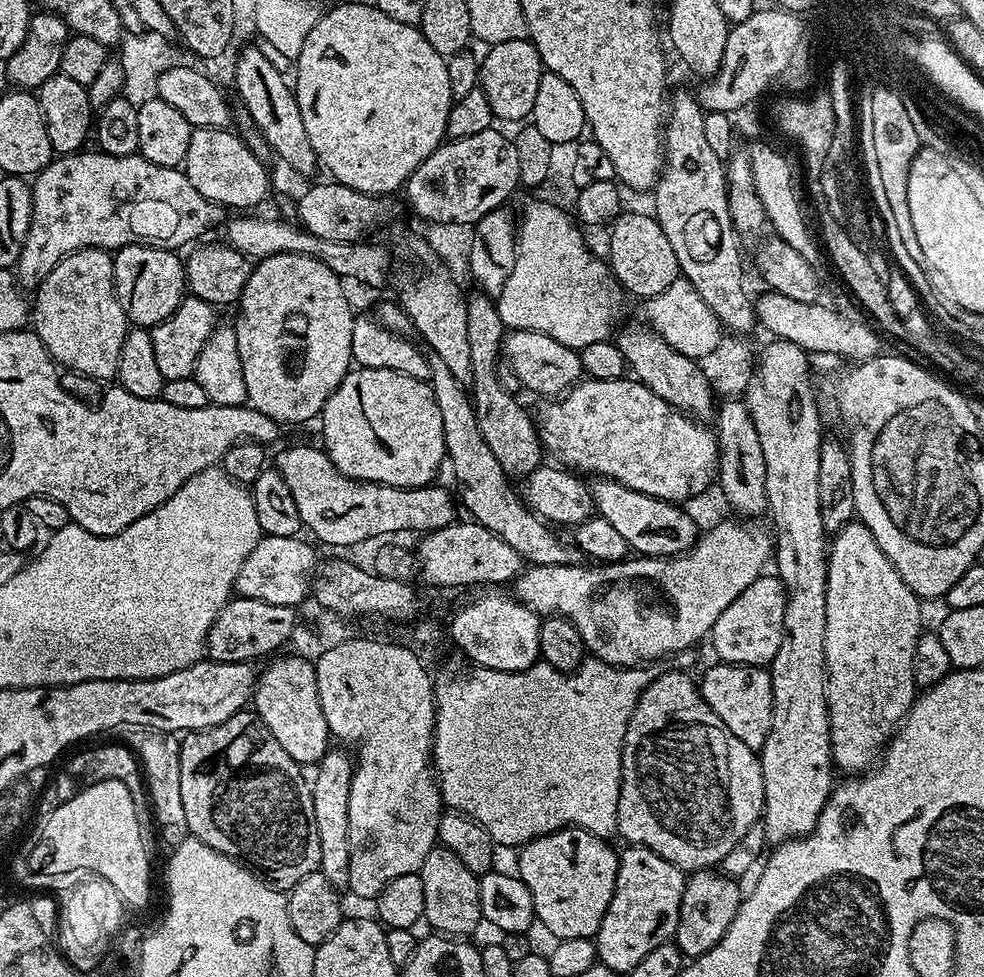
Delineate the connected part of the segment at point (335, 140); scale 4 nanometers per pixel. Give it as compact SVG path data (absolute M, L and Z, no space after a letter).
M375 3L368 4L340 4L321 15L320 21L306 34L306 42L302 42L302 54L294 62L294 91L298 110L302 110L302 123L306 126L306 135L310 137L310 146L314 146L314 154L321 169L329 172L331 179L342 186L350 186L350 190L364 192L368 196L377 198L387 197L387 192L399 193L407 184L410 174L434 154L434 150L445 143L448 131L448 119L452 113L453 99L450 90L450 77L446 74L447 59L440 56L430 43L423 37L419 27L406 22L394 22L382 10L376 8Z

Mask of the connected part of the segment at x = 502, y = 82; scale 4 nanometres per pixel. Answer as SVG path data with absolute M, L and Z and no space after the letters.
M511 40L491 45L488 52L480 60L479 88L486 94L490 102L490 110L497 121L527 121L534 110L534 97L538 91L538 82L542 65L538 50L531 40Z

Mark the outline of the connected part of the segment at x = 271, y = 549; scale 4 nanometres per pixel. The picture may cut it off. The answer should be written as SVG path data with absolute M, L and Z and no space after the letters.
M261 535L258 546L250 550L246 562L242 562L242 570L238 570L235 595L287 608L300 606L304 599L307 601L312 587L312 577L318 567L318 555L316 556L315 550L306 541L300 539L299 535Z

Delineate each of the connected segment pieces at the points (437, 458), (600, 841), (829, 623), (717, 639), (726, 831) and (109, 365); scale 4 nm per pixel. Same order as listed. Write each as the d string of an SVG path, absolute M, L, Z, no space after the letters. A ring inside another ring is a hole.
M353 367L324 403L318 417L319 424L320 432L324 435L322 447L330 462L334 462L342 474L355 480L369 480L395 488L426 488L435 481L432 479L440 463L443 465L446 460L442 410L438 410L431 383L394 370Z
M559 828L557 832L534 838L519 849L520 857L516 860L515 871L526 886L526 890L530 890L538 924L541 924L552 938L592 940L602 926L606 906L610 906L610 898L614 898L614 882L618 878L620 865L617 849L612 849L608 844L611 843L607 839L587 832L585 828Z
M853 522L835 533L827 554L826 666L832 762L844 774L863 774L881 759L888 741L911 712L912 702L918 695L914 682L914 650L922 635L921 599L902 582L898 570L864 524Z
M762 574L714 622L710 633L715 659L726 664L739 664L750 668L771 665L778 646L782 646L784 619L786 618L786 598L784 583L775 574ZM769 575L769 576L768 576Z
M661 671L648 683L646 690L638 698L638 702L634 706L634 714L626 726L626 738L622 746L622 778L618 794L619 835L621 837L624 835L628 839L629 845L654 850L654 854L666 858L666 862L678 866L681 872L691 874L719 865L721 860L730 854L730 850L738 845L739 840L746 834L746 830L750 830L758 823L763 810L764 775L757 749L746 746L746 742L742 742L742 738L734 738L734 734L730 734L726 722L722 722L722 718L718 718L718 714L714 714L714 710L710 710L706 698L700 693L699 683L695 679L691 680L684 672Z
M83 248L66 258L62 258L62 262L58 262L58 266L54 266L54 270L50 270L50 274L46 274L44 281L34 289L34 299L30 304L31 331L36 333L37 338L42 342L42 346L46 346L46 350L52 355L52 359L56 361L57 365L61 369L69 368L72 372L81 372L84 376L93 376L96 380L109 379L111 381L115 377L118 370L118 360L122 358L122 342L126 338L128 331L130 331L128 319L122 310L122 302L118 302L118 298L116 297L116 283L112 277L114 274L113 259L113 253L103 248Z

